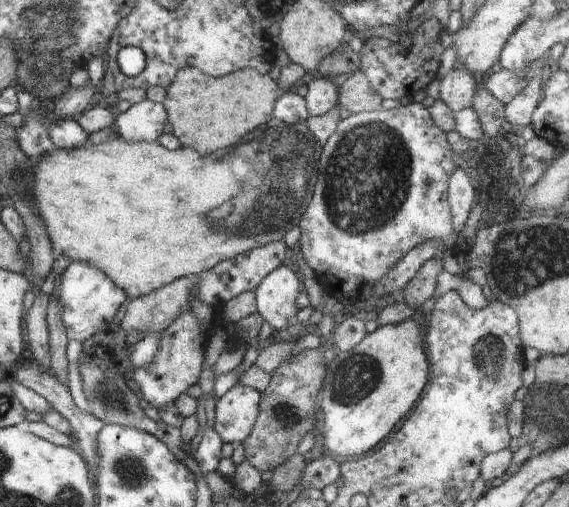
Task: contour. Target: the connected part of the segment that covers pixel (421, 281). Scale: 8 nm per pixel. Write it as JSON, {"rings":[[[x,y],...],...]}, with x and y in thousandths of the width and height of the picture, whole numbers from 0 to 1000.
{"rings":[[[757,511],[743,521],[733,542],[715,558],[707,574],[707,592],[726,609],[736,607],[757,590],[768,570],[768,546],[782,531],[777,511]]]}

